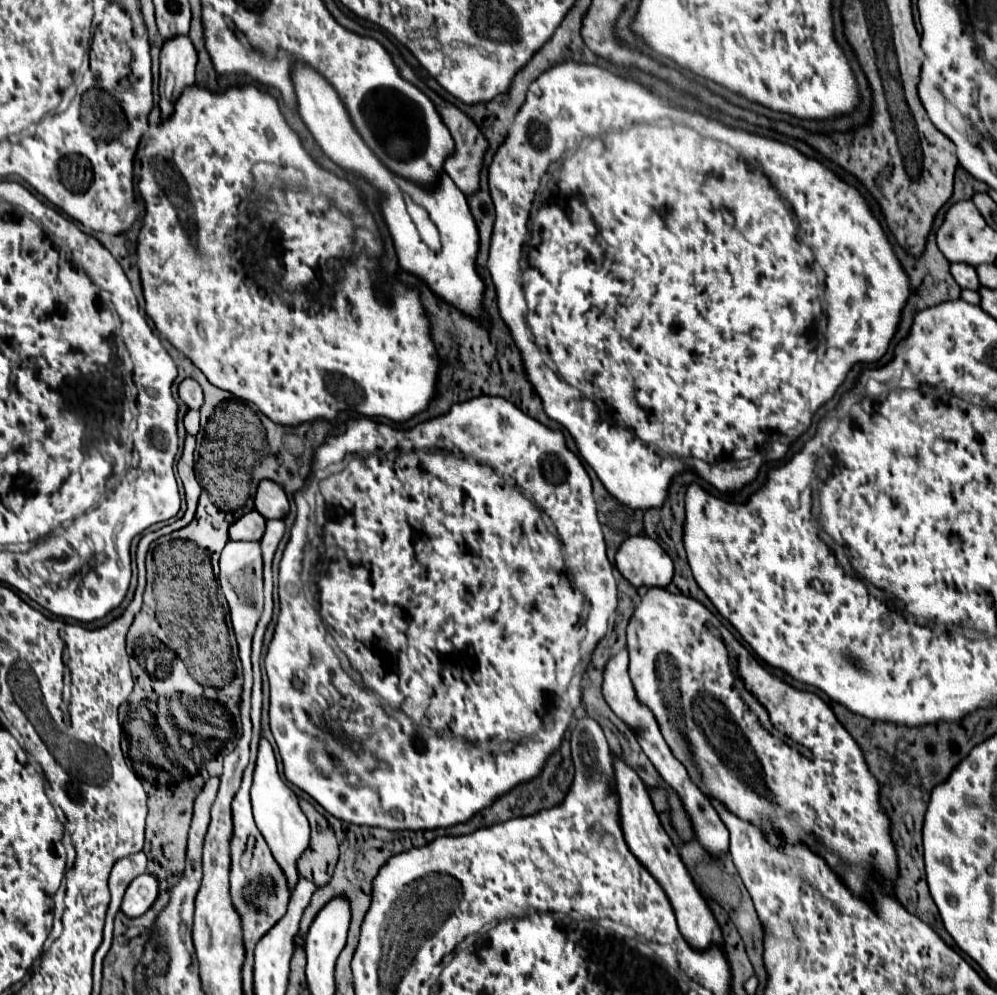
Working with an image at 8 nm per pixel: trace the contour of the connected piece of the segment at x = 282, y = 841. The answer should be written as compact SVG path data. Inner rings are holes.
M261 737L259 741L259 753L257 753L257 765L253 775L253 787L251 787L251 803L253 803L253 817L255 823L265 837L275 861L285 871L285 879L289 883L289 891L297 885L297 859L301 857L301 851L309 845L309 821L305 819L303 811L299 809L295 793L281 781L277 771L277 761L271 749L271 743Z

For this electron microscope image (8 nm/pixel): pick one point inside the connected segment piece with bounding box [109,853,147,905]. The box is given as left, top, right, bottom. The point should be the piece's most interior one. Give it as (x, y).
(126, 869)

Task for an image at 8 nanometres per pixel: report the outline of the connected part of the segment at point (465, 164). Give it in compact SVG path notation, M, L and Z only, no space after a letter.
M433 101L437 111L441 113L445 125L449 127L453 139L455 139L455 153L453 157L449 157L445 161L445 173L455 181L455 185L469 197L473 195L475 191L479 191L479 173L481 173L481 167L483 167L483 157L489 149L489 141L487 137L481 133L481 129L475 125L475 121L465 115L463 111L459 111L453 103L447 103L447 101Z

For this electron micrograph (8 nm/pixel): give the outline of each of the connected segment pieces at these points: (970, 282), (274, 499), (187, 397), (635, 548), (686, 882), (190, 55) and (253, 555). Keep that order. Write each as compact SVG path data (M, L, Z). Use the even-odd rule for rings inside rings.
M951 263L951 275L959 283L959 287L973 289L973 291L979 289L979 279L977 279L975 267L971 267L967 263Z
M261 481L255 495L255 509L265 519L283 519L289 511L289 501L283 489L273 481Z
M189 377L179 383L179 397L187 407L201 407L201 403L203 403L203 391L201 391L199 383Z
M651 537L627 539L617 555L621 575L635 587L667 587L673 579L673 561Z
M615 759L613 765L615 765L615 779L617 779L617 793L619 793L619 799L621 799L621 829L625 833L625 841L629 843L631 853L653 873L653 877L665 889L665 893L667 893L667 897L669 897L669 901L671 901L671 905L675 909L679 929L685 935L687 943L691 947L695 947L695 949L705 949L713 941L723 947L721 929L719 929L711 909L707 907L705 899L701 897L697 885L693 883L689 871L685 869L677 847L671 843L669 835L661 827L659 817L657 817L657 813L655 813L655 809L651 805L645 783L623 761Z
M175 37L165 41L161 49L161 119L169 119L175 107L175 101L181 97L181 93L195 85L195 65L197 65L197 51L189 37ZM167 73L175 75L175 91L171 95L171 101L163 95L163 85L167 79Z
M229 541L219 557L219 585L229 603L231 623L235 631L235 639L239 643L239 655L251 655L251 639L255 625L263 611L263 579L261 579L261 549L257 541Z

